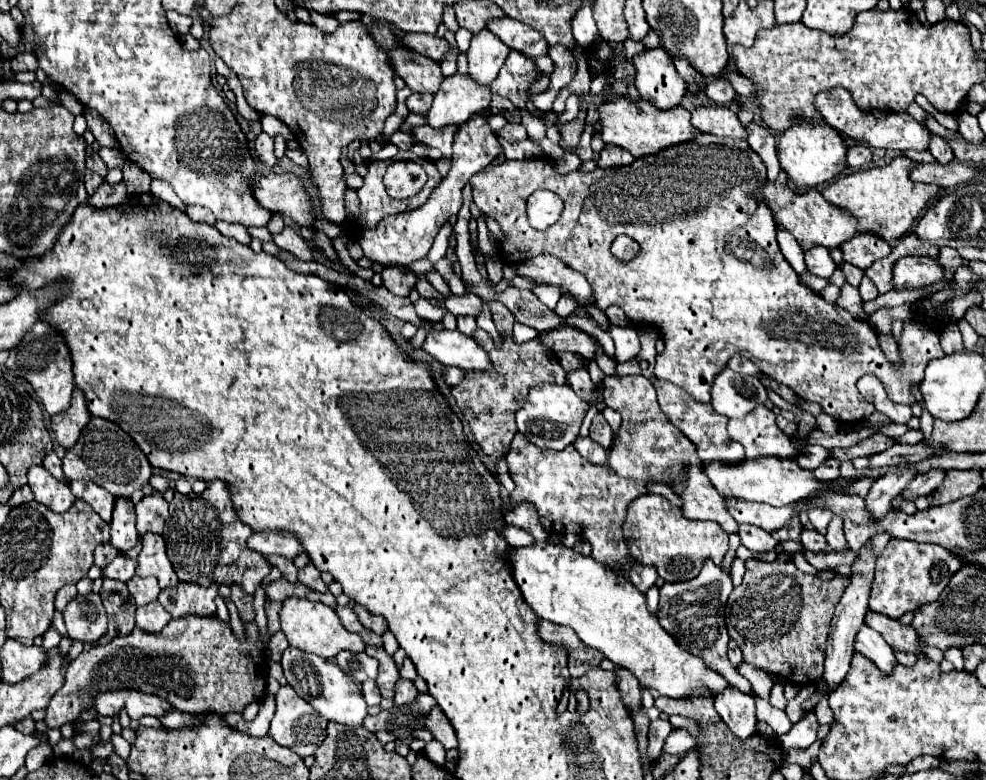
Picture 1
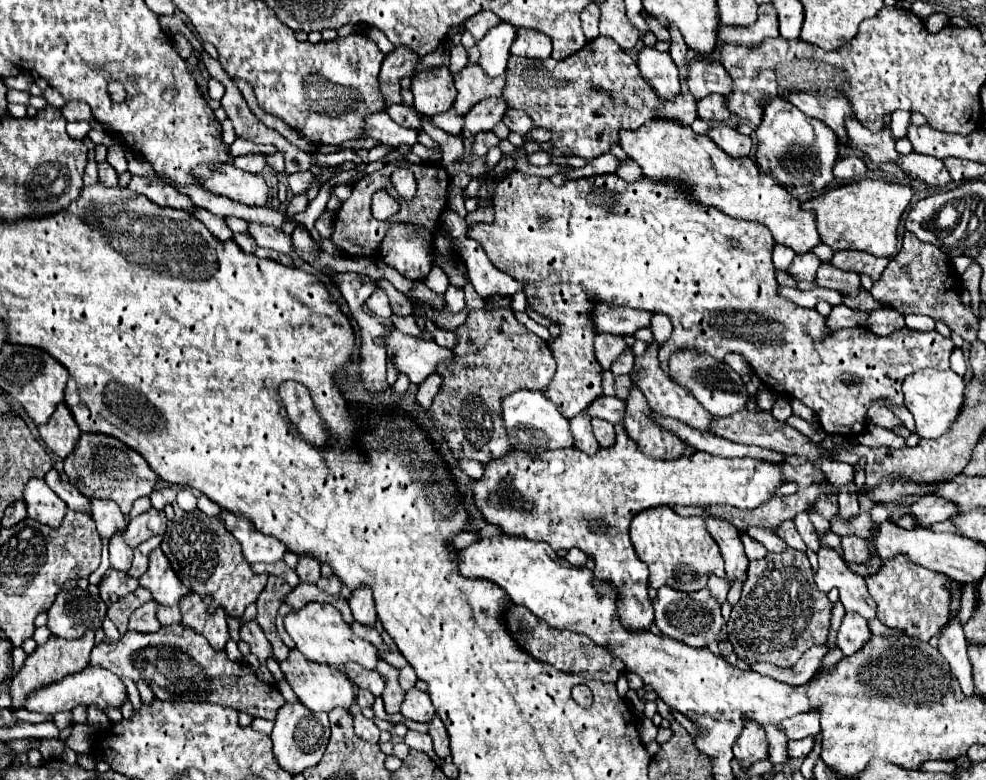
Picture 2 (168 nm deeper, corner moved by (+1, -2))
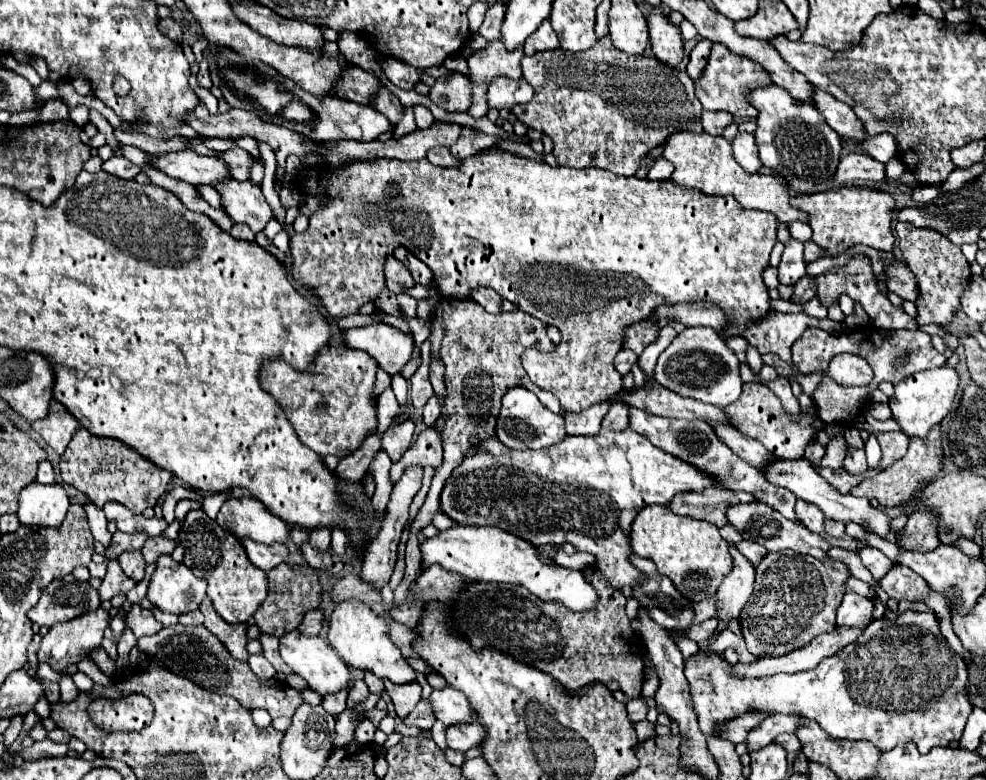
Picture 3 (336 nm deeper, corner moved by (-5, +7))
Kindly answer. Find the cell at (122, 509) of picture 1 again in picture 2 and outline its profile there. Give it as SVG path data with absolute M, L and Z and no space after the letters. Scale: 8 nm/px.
M114 533L108 543L110 565L118 571L128 571L132 563L132 547L122 539L122 533Z

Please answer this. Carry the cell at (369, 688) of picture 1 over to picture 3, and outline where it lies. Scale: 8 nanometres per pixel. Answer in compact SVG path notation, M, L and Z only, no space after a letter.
M354 680L352 682L352 686L350 686L350 692L348 692L348 708L354 708L356 704L360 704L360 702L364 702L366 698L368 698L368 688L366 688L366 684L362 682L362 680Z

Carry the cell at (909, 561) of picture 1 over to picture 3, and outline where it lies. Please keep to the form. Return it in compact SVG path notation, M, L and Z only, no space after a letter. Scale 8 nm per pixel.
M894 566L884 578L882 588L888 592L890 598L900 600L912 600L912 602L924 602L930 586L920 578L914 570L908 566Z

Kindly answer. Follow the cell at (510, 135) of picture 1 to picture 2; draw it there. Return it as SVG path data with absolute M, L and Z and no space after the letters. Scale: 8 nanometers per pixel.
M486 131L486 133L478 135L478 139L474 141L474 153L478 157L484 157L490 147L500 147L500 143L502 143L502 139L494 131Z

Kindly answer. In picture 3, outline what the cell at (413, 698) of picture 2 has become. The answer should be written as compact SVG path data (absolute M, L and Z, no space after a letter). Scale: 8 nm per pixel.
M446 686L442 690L434 690L430 696L430 702L434 706L436 718L440 722L444 722L446 726L454 726L460 722L470 724L478 718L476 710L472 710L468 698L452 686Z

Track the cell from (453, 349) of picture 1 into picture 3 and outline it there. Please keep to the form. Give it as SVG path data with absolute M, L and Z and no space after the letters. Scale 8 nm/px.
M372 324L346 330L344 346L372 354L372 358L378 360L380 368L394 376L412 358L414 338L388 324Z

